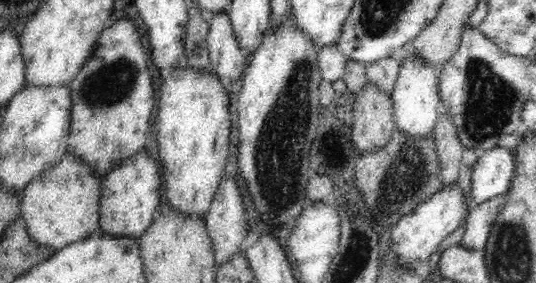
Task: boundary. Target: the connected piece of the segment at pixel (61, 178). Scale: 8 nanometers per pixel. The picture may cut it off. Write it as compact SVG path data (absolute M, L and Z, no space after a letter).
M71 153L64 154L60 161L48 169L44 169L36 179L26 185L21 195L19 215L25 219L28 235L38 245L45 245L58 250L76 243L80 239L100 234L99 207L101 200L101 176L96 175L91 167Z

